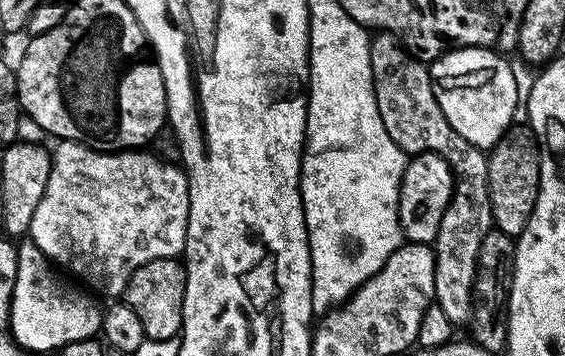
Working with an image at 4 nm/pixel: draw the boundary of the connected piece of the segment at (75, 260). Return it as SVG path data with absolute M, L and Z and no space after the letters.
M60 141L56 146L59 147L54 147L51 155L49 184L45 184L45 196L41 196L41 204L37 204L37 212L33 212L33 224L29 231L30 241L35 242L37 248L41 248L41 252L47 258L50 258L56 267L62 268L68 275L76 274L80 278L80 280L78 279L80 283L88 282L92 286L92 288L90 287L92 291L100 290L103 294L119 296L126 291L133 272L137 272L137 268L141 268L141 264L149 264L149 260L157 260L158 258L179 258L182 255L185 248L185 240L187 239L189 192L187 191L187 175L176 163L164 161L163 158L155 153L144 152L139 148L118 152L104 152L90 150L79 142L65 141Z

